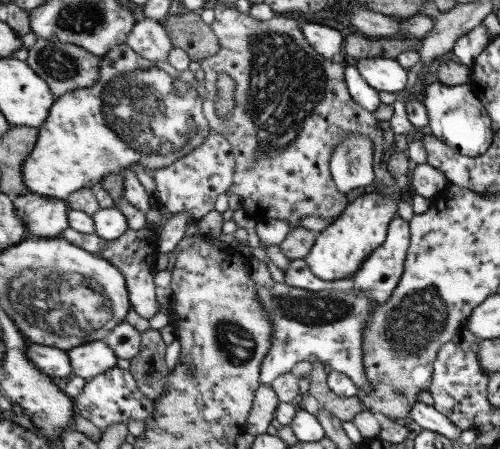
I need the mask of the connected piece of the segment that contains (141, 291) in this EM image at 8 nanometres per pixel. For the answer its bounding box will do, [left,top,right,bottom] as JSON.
[98,226,161,320]

